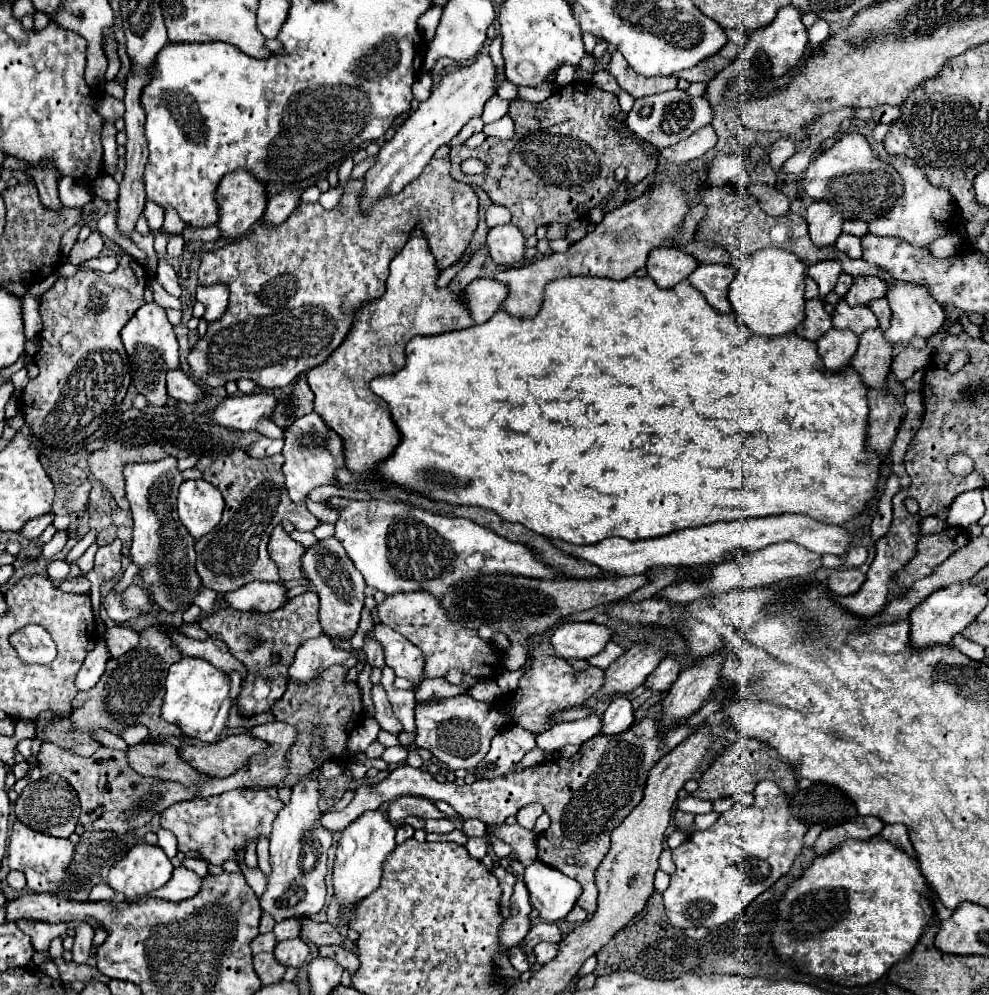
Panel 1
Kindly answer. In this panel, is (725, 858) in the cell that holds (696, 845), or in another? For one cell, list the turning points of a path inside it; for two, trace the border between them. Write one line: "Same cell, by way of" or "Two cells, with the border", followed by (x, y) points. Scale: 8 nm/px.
Same cell, by way of (708, 851)

